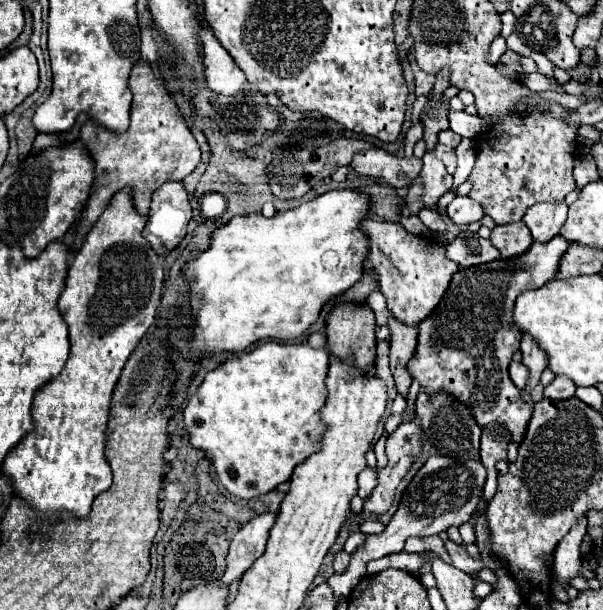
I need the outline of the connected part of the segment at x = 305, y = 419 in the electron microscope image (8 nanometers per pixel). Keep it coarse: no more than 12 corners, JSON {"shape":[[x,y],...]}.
{"shape":[[264,342],[206,374],[190,444],[246,500],[320,450],[328,350]]}

